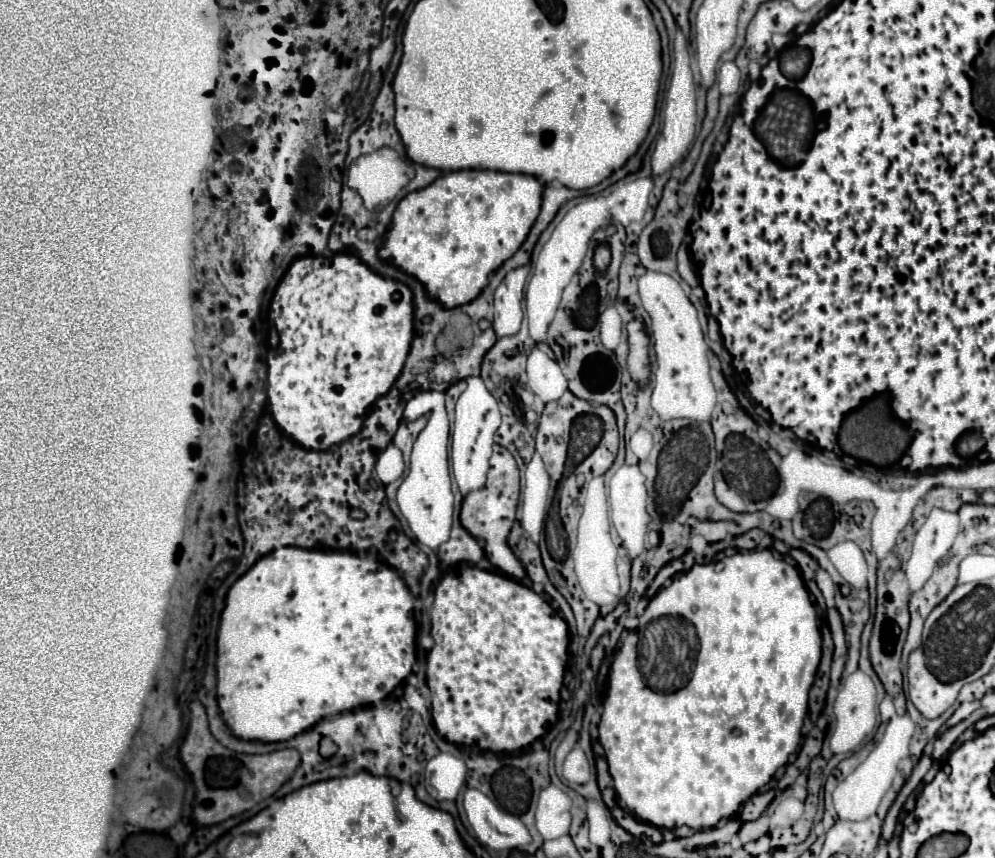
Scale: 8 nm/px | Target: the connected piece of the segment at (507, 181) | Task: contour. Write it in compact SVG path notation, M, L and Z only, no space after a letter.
M476 169L444 173L444 175L440 175L434 183L430 183L428 187L408 193L408 195L398 203L398 207L396 207L396 211L394 211L394 215L392 215L392 217L394 217L394 219L392 219L392 225L390 225L390 229L386 231L384 241L382 241L382 247L380 247L380 251L378 251L378 257L380 257L382 261L386 261L386 263L396 265L402 273L416 277L416 279L424 285L424 291L426 291L426 295L428 295L428 299L440 303L444 309L460 307L460 305L466 305L466 303L470 303L472 299L476 299L476 297L482 293L482 289L488 285L490 275L492 275L494 271L498 271L498 269L520 249L520 245L522 245L524 239L528 237L528 231L532 229L532 223L536 221L536 215L540 213L540 203L542 203L542 185L540 185L538 179L532 177L532 175L516 175L516 173L500 173L500 171L476 171Z

